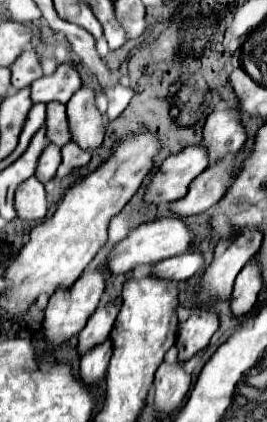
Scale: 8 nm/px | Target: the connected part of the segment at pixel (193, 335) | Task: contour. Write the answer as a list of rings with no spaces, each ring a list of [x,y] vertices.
[[[205,307],[199,313],[191,315],[185,323],[181,323],[181,333],[177,337],[179,361],[189,361],[199,351],[203,351],[209,345],[217,327],[219,327],[217,313]]]

